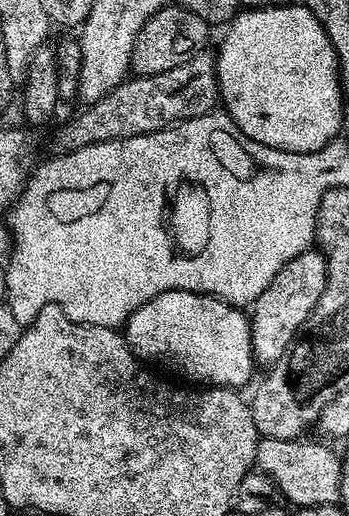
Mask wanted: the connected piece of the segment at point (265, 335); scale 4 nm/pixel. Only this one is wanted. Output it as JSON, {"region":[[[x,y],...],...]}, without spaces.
{"region":[[[318,250],[301,252],[292,262],[268,282],[268,290],[260,294],[249,313],[250,341],[254,351],[254,359],[259,365],[273,366],[290,351],[294,337],[298,335],[302,323],[309,318],[316,302],[320,302],[320,294],[324,294],[326,285],[326,258]]]}

